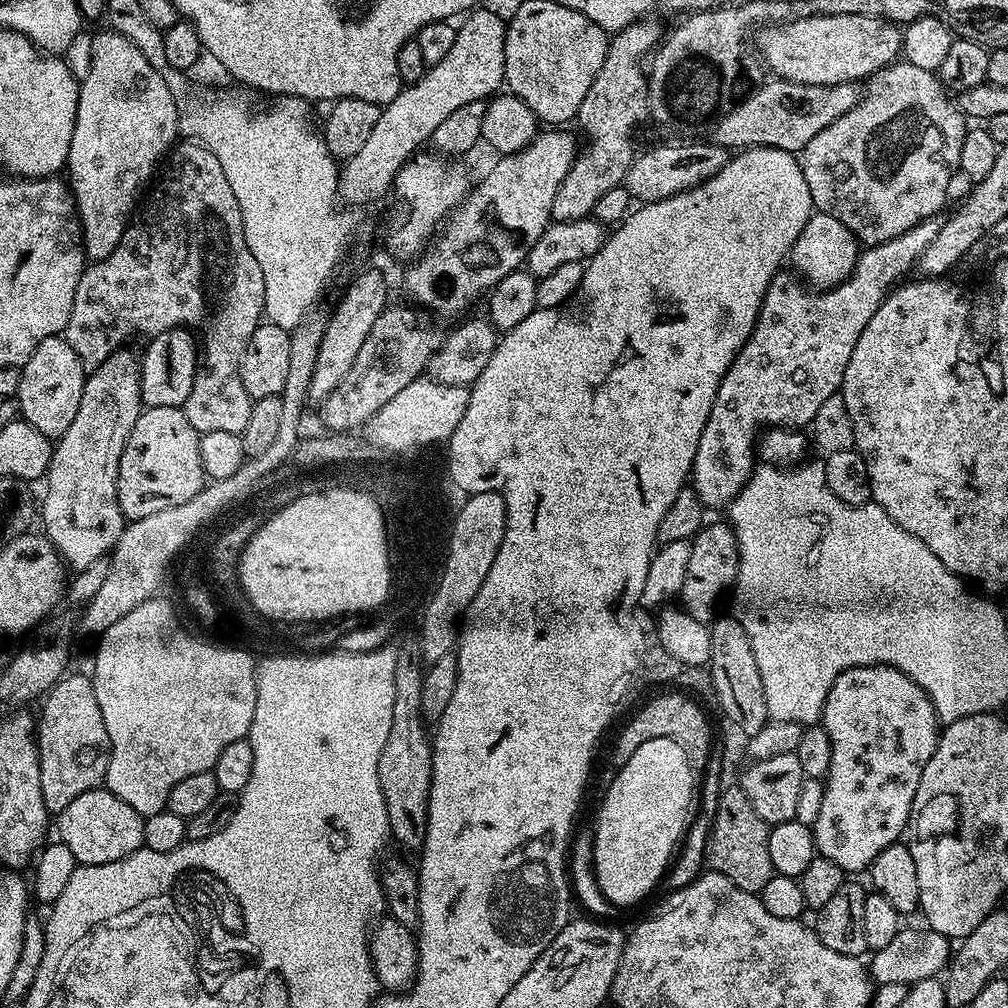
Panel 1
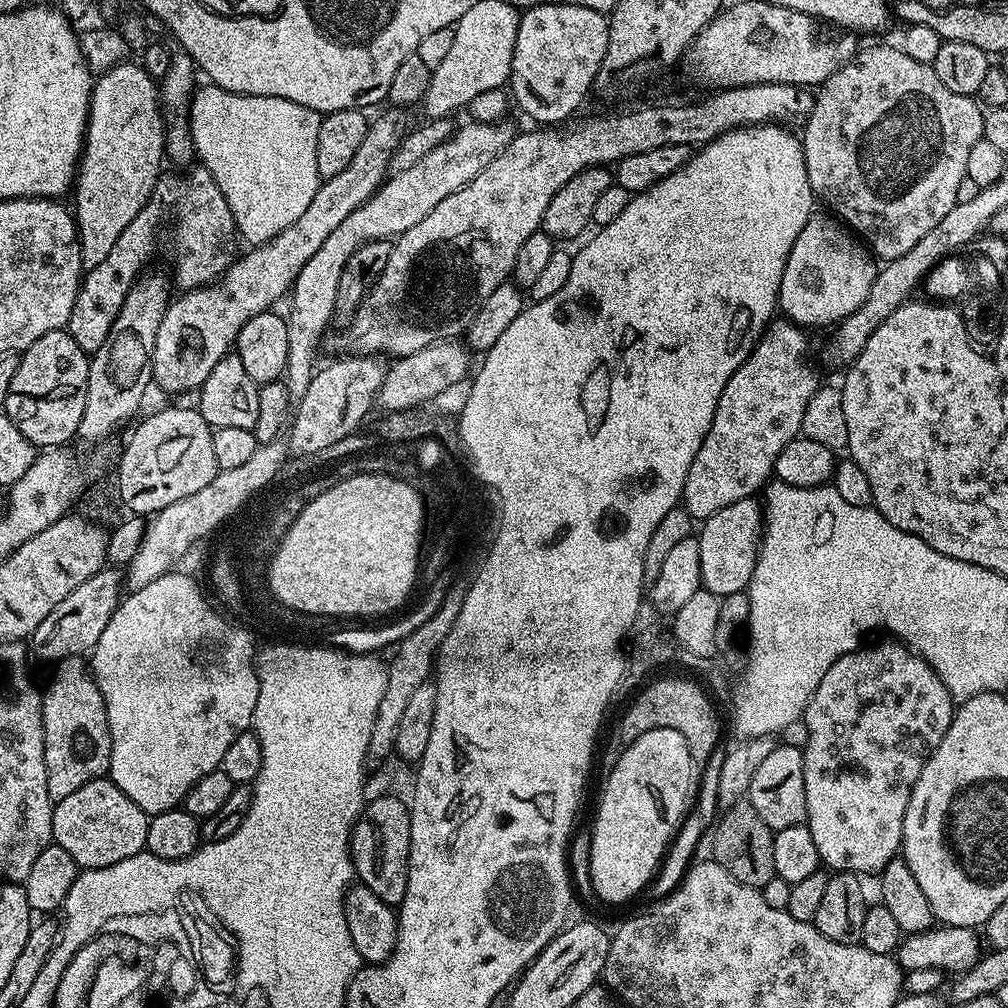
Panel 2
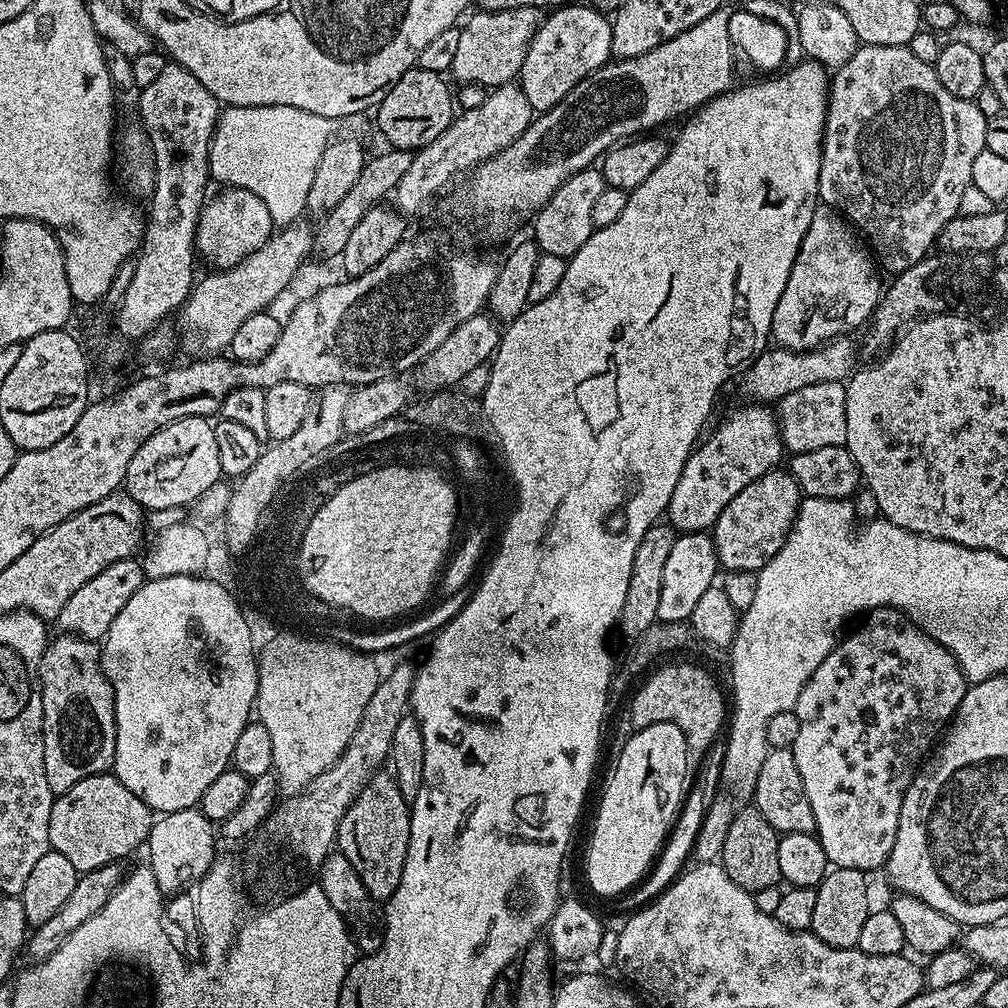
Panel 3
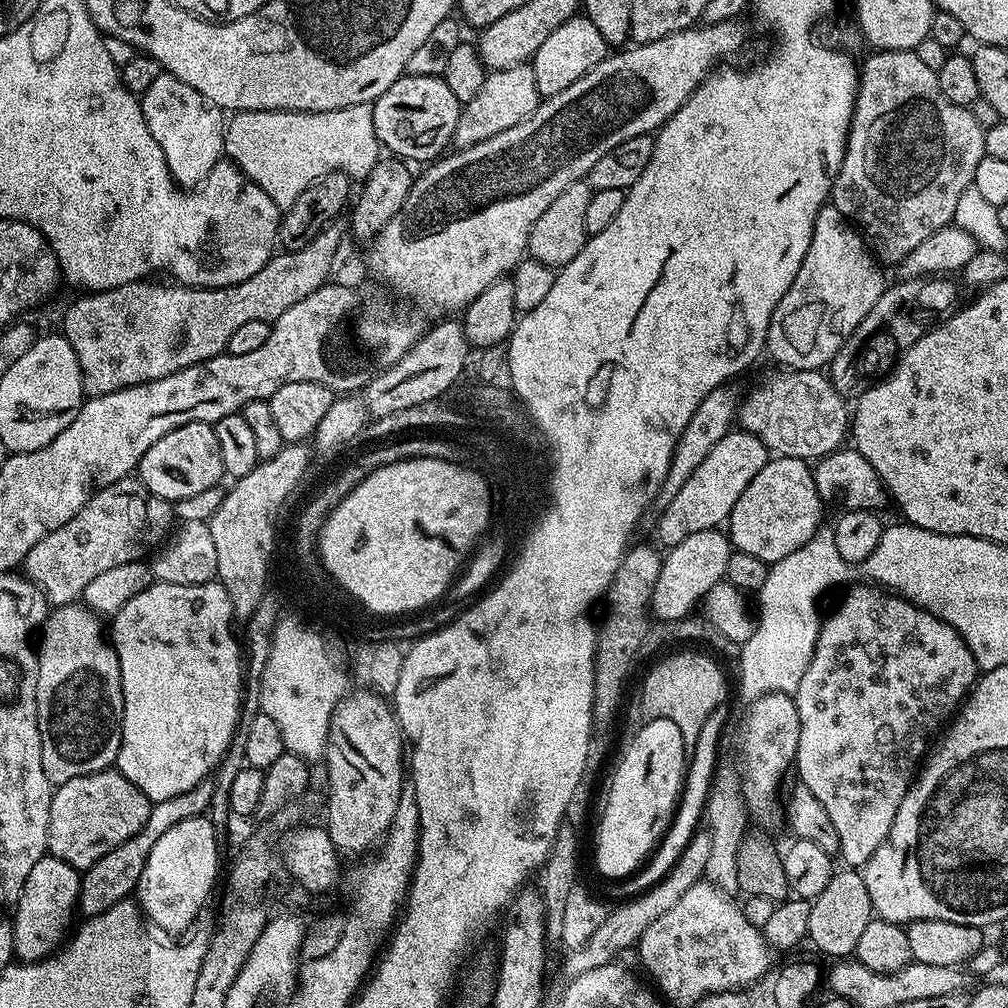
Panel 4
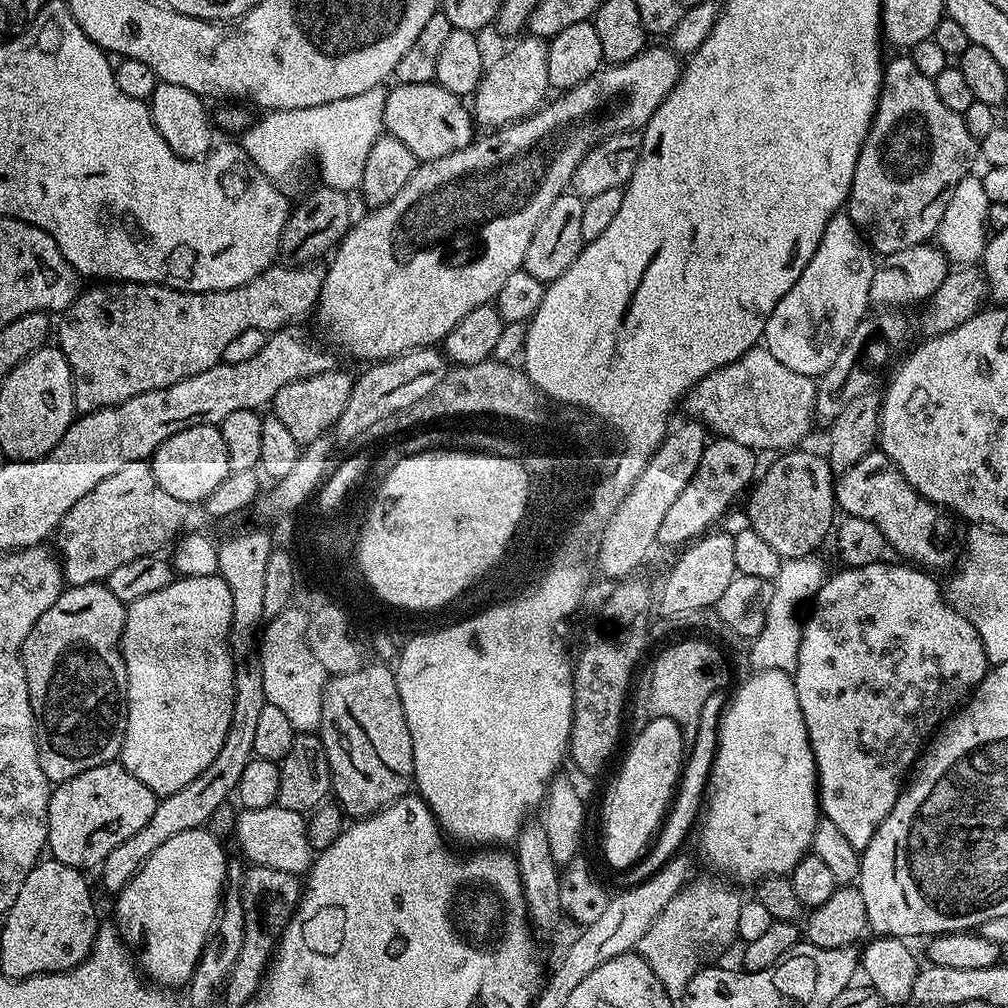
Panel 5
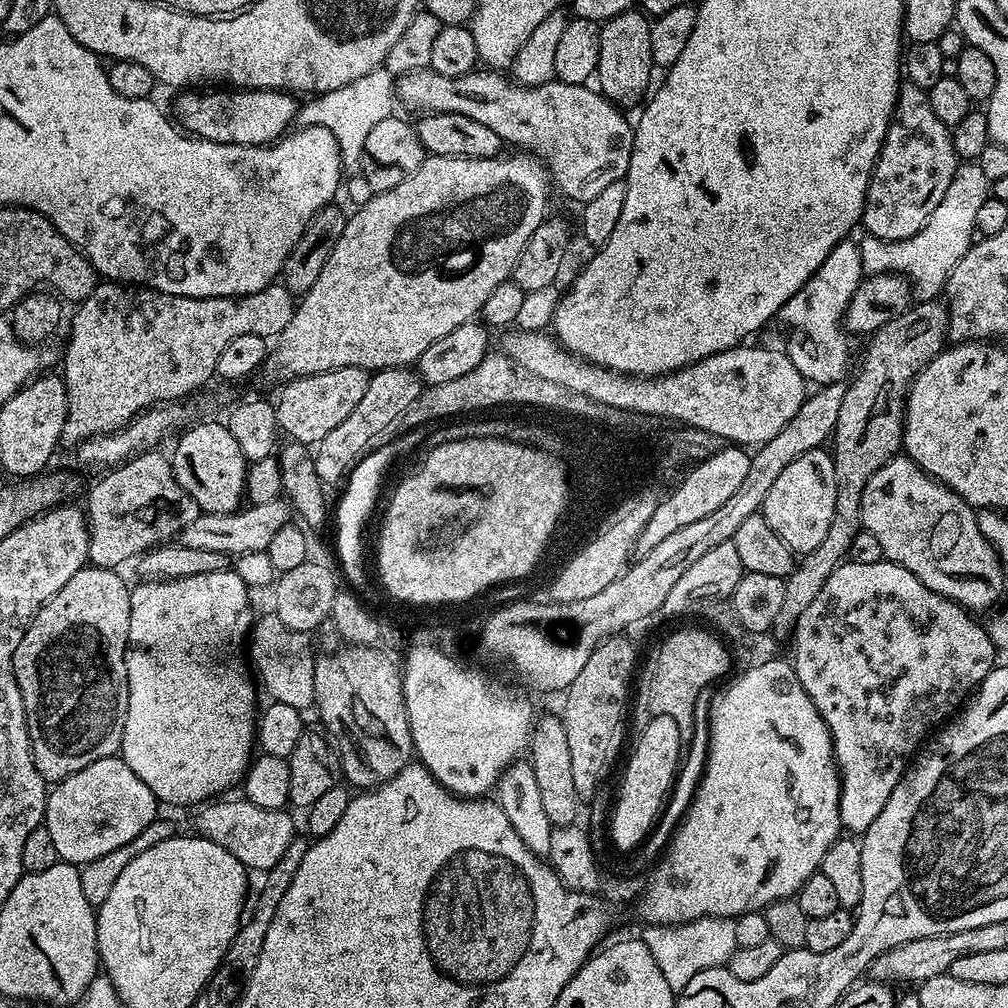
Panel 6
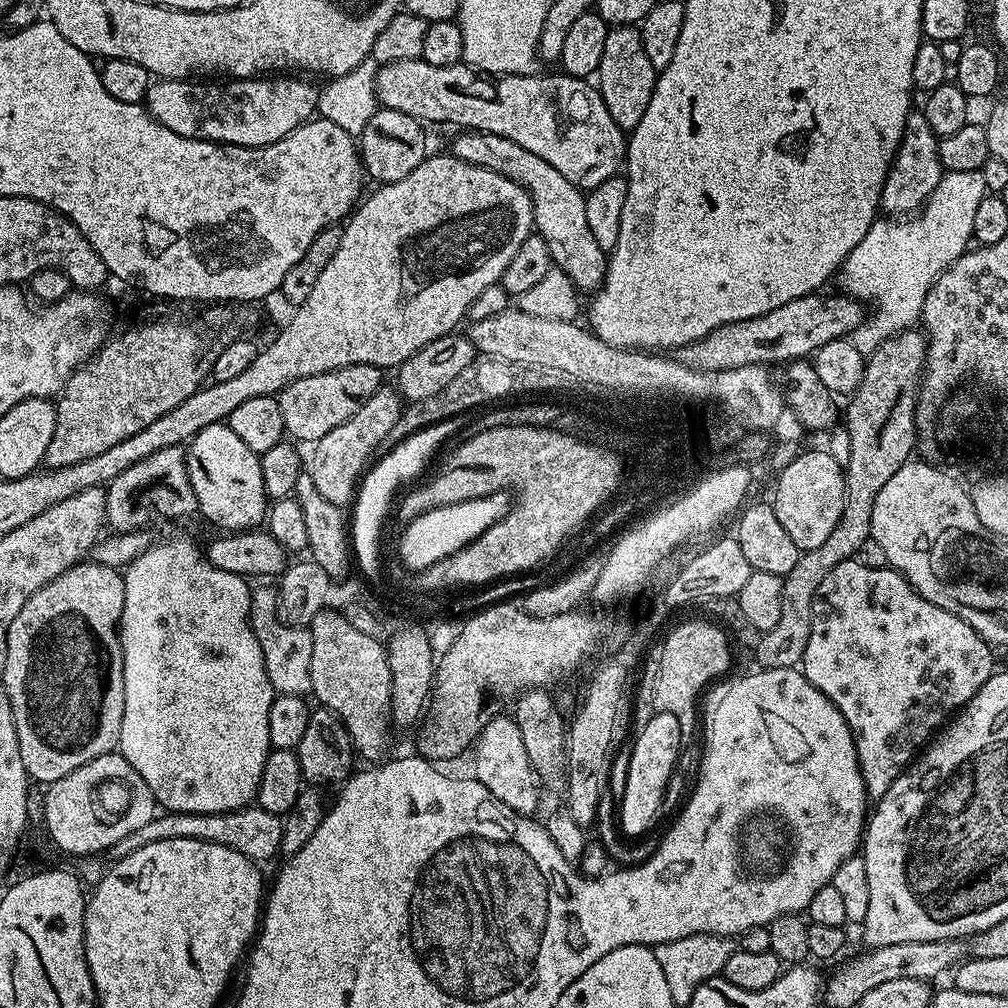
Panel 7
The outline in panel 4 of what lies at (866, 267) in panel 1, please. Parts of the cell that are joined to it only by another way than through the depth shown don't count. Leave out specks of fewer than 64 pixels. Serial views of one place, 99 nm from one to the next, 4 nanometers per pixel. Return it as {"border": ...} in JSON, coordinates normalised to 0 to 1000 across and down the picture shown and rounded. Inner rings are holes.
{"border":[[[727,427],[700,450],[700,454],[681,474],[677,486],[669,490],[664,500],[658,501],[659,509],[651,520],[651,532],[659,539],[660,545],[673,542],[673,538],[685,534],[685,530],[693,530],[696,526],[714,524],[721,517],[722,512],[728,506],[728,498],[736,494],[736,486],[748,478],[748,470],[760,462],[764,455],[762,444],[747,429]]]}

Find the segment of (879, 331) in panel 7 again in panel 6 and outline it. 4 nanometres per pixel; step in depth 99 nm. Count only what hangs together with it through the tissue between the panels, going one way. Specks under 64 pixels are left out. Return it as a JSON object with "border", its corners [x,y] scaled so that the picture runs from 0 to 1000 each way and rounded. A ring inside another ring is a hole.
{"border":[[[956,161],[948,168],[948,175],[938,188],[938,196],[931,200],[931,208],[923,212],[921,223],[911,232],[898,238],[876,238],[858,233],[852,239],[853,255],[858,271],[892,272],[907,283],[910,295],[930,297],[938,289],[940,274],[948,261],[955,256],[966,241],[968,217],[974,200],[982,193],[982,182],[969,161]],[[909,281],[909,282],[908,282]],[[933,290],[933,291],[932,291]]]}

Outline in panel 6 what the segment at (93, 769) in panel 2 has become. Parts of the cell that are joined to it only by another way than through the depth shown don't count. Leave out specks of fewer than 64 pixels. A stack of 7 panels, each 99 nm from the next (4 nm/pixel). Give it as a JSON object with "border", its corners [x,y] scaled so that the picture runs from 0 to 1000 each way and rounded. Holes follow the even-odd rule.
{"border":[[[84,562],[40,602],[32,611],[31,617],[24,622],[22,633],[18,637],[18,643],[12,650],[12,660],[14,661],[14,673],[18,677],[18,685],[22,688],[22,700],[26,708],[26,720],[28,721],[28,731],[32,741],[32,751],[34,760],[48,776],[59,776],[64,774],[69,768],[81,764],[81,760],[89,760],[89,756],[97,756],[97,752],[116,749],[119,745],[121,728],[123,727],[123,713],[127,703],[127,670],[125,669],[125,657],[123,649],[127,646],[127,626],[129,625],[129,579],[119,572],[120,568],[113,563],[97,563],[94,562]]]}

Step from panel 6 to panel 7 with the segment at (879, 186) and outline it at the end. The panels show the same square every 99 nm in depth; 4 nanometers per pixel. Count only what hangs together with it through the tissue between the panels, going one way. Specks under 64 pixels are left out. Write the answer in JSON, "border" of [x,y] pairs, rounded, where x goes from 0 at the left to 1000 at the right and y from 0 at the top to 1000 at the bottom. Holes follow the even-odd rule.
{"border":[[[906,110],[897,126],[897,135],[893,138],[889,156],[877,178],[873,193],[874,207],[885,216],[901,216],[912,211],[921,201],[923,192],[927,192],[937,173],[938,169],[933,164],[933,140],[930,133],[923,129],[923,121],[919,121],[916,110]]]}

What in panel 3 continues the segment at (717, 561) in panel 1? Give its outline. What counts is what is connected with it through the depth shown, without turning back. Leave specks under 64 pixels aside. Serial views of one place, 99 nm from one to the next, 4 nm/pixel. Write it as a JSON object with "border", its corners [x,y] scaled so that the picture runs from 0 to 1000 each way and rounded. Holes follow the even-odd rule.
{"border":[[[767,466],[756,470],[740,486],[736,486],[725,496],[724,502],[716,506],[710,515],[710,521],[704,526],[710,539],[710,552],[718,567],[749,567],[759,563],[776,546],[780,534],[786,529],[786,519],[790,517],[790,508],[794,505],[796,489],[785,467]]]}

